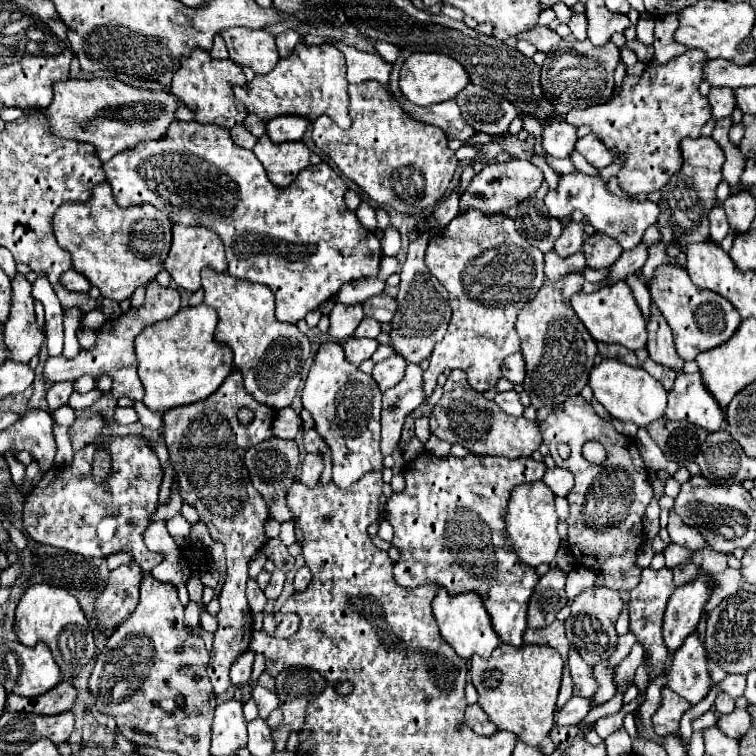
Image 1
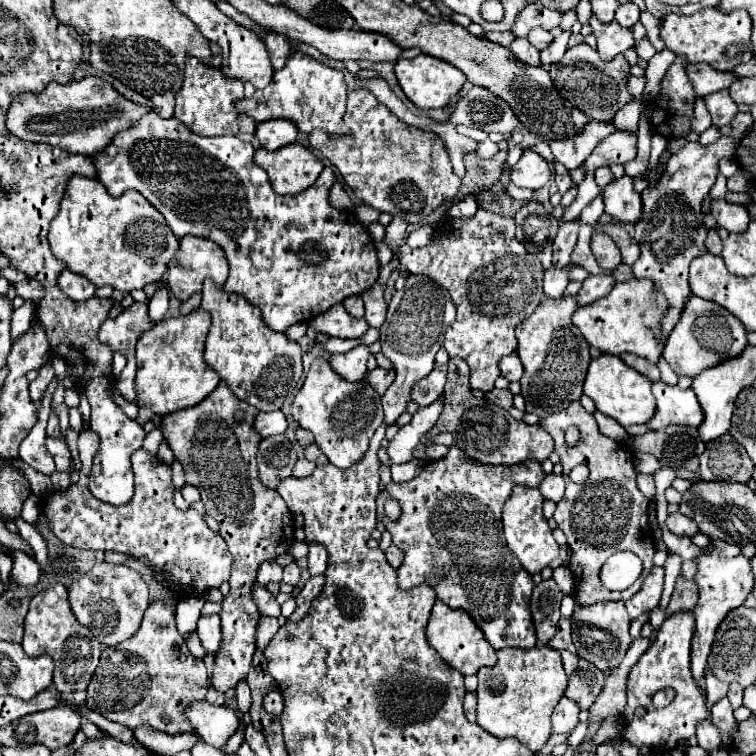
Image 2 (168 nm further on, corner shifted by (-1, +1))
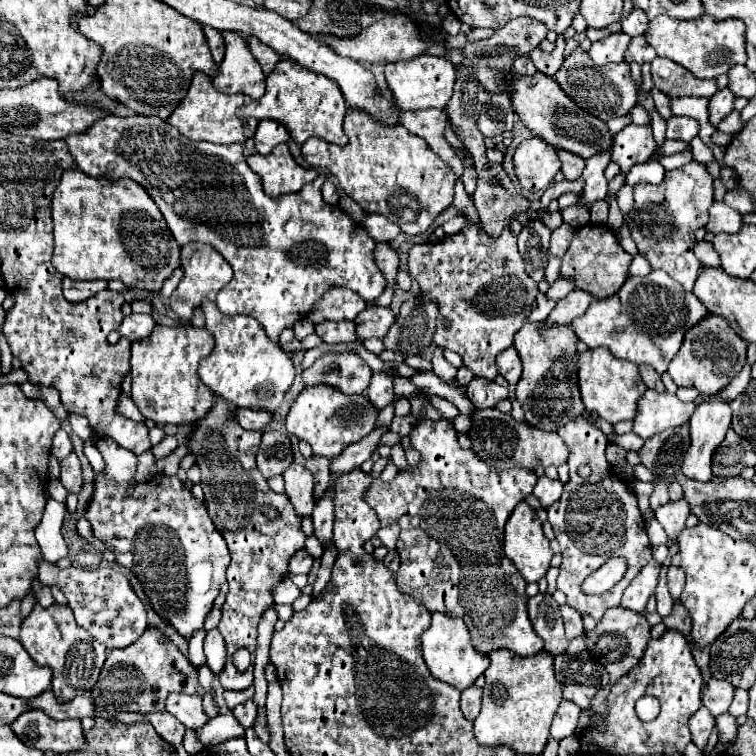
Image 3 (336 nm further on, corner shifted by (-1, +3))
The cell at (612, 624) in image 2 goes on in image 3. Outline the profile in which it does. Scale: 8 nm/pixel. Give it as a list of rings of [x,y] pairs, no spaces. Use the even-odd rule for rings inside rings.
[[[617,606],[617,608],[609,608],[605,612],[605,616],[597,622],[597,626],[593,630],[585,632],[583,640],[587,644],[587,652],[593,654],[595,658],[599,658],[599,662],[605,666],[605,670],[609,674],[611,682],[607,684],[607,688],[611,688],[625,672],[629,672],[641,660],[645,646],[649,642],[649,630],[651,628],[643,614],[629,612],[627,608]]]

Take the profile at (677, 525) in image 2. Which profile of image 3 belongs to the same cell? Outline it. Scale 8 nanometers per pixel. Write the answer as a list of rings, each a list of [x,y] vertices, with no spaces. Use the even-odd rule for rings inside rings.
[[[677,500],[677,502],[667,502],[665,506],[661,506],[655,512],[655,518],[659,520],[659,524],[665,528],[667,532],[667,546],[677,542],[679,532],[685,528],[685,520],[689,516],[689,506],[685,504],[685,500]]]

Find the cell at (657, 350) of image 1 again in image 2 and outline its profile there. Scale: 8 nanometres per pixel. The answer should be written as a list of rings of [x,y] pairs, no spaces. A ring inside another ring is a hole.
[[[721,136],[715,144],[709,146],[691,142],[669,158],[665,180],[661,180],[661,186],[651,186],[649,190],[641,192],[643,212],[633,236],[641,248],[641,256],[633,264],[633,274],[637,278],[651,278],[657,284],[657,288],[667,296],[669,310],[667,316],[661,320],[663,336],[669,336],[673,326],[679,322],[681,310],[685,308],[685,302],[691,296],[691,288],[687,282],[691,260],[707,252],[707,230],[701,224],[701,204],[715,184],[719,160],[733,158],[737,144],[739,142],[731,136]]]

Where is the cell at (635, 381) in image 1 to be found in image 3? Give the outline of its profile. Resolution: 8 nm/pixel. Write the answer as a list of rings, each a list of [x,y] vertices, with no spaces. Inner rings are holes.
[[[597,348],[579,354],[579,388],[585,408],[609,424],[623,420],[633,420],[639,408],[639,400],[645,394],[647,386],[639,376],[639,370],[633,362],[615,358],[609,350]]]

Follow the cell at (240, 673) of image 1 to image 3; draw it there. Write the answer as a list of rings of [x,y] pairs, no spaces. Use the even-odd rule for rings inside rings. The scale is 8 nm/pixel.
[[[247,700],[247,702],[239,704],[239,706],[235,706],[235,708],[233,708],[233,714],[235,714],[235,718],[237,718],[245,728],[249,728],[249,726],[253,724],[255,716],[257,716],[257,704],[255,704],[253,700]]]

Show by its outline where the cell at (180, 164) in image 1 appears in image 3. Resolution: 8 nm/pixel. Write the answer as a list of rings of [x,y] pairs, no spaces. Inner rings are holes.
[[[107,116],[85,134],[69,136],[65,142],[85,174],[109,180],[131,178],[141,184],[159,206],[179,246],[189,242],[211,244],[233,268],[233,280],[217,294],[215,304],[225,314],[249,314],[257,318],[273,342],[279,342],[279,334],[285,328],[293,328],[307,318],[321,296],[335,286],[349,288],[367,302],[385,290],[385,276],[373,260],[373,238],[361,224],[351,220],[345,210],[323,200],[321,186],[327,180],[325,174],[319,174],[317,180],[301,188],[301,192],[271,198],[263,192],[261,178],[249,168],[243,142],[193,142],[157,116]]]

